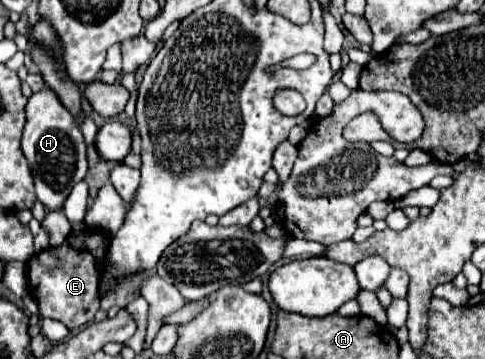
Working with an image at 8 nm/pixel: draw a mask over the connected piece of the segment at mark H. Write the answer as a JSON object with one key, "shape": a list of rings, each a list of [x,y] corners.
{"shape":[[[49,88],[35,92],[27,102],[27,122],[21,150],[29,160],[29,168],[35,178],[37,200],[41,200],[49,210],[61,208],[73,184],[81,182],[87,174],[87,144],[77,120],[67,112],[67,108],[63,108],[59,98]]]}

